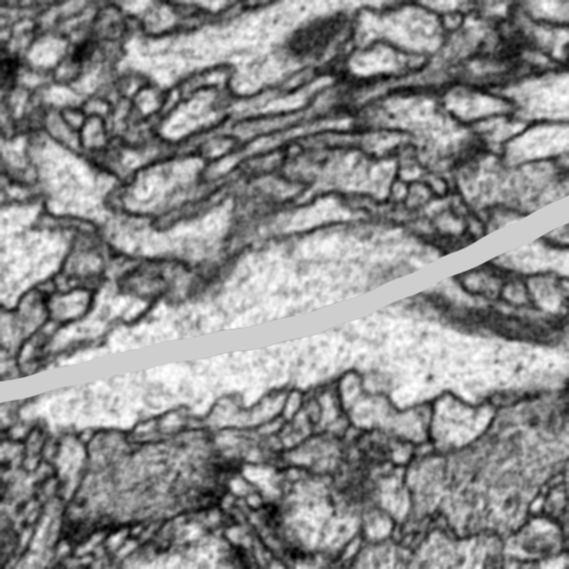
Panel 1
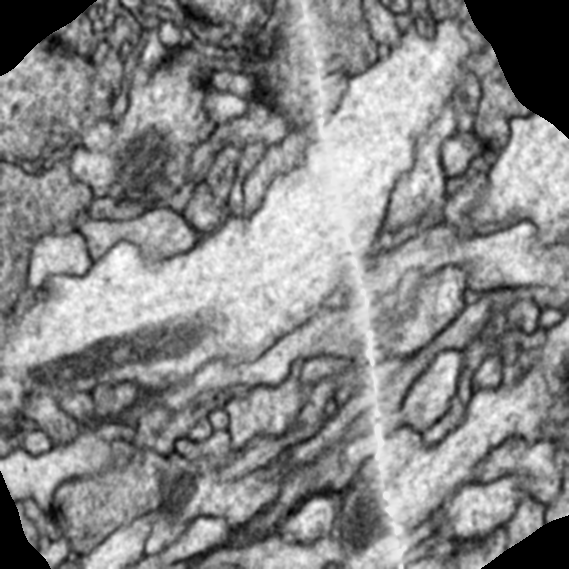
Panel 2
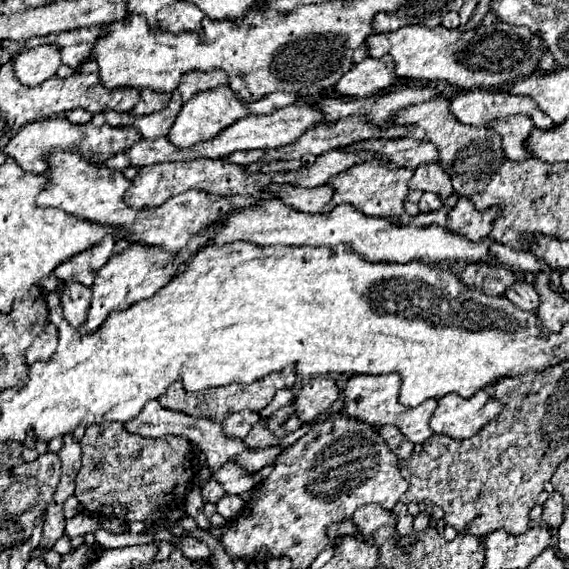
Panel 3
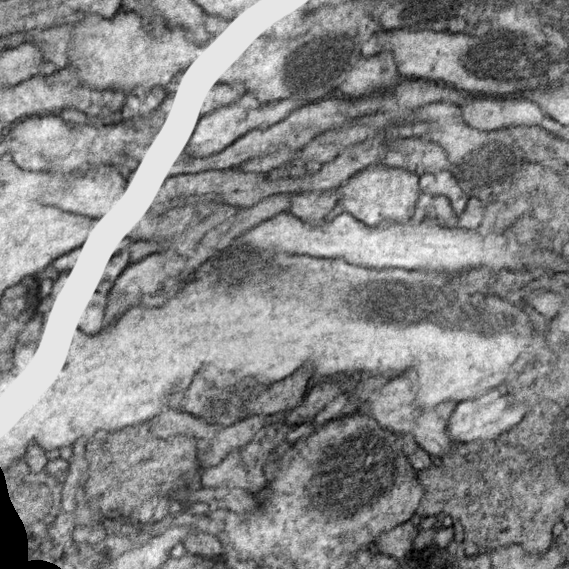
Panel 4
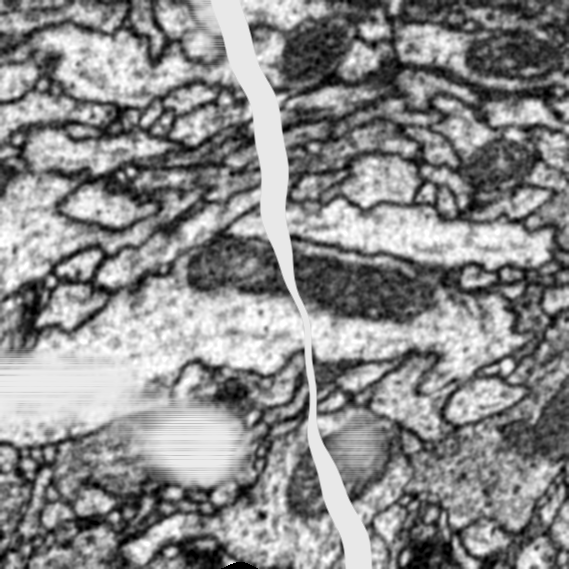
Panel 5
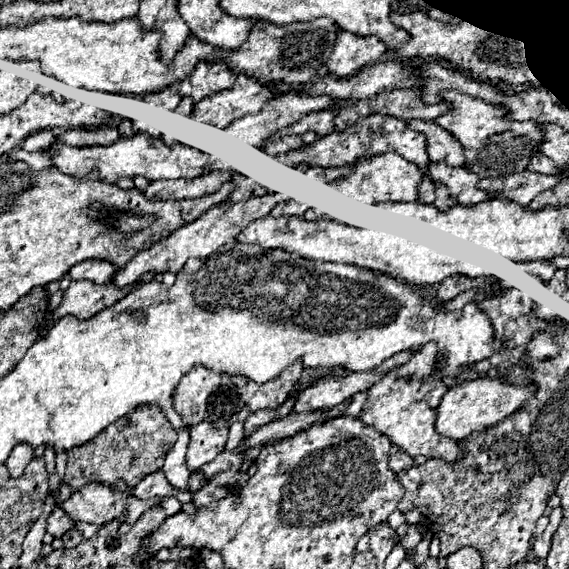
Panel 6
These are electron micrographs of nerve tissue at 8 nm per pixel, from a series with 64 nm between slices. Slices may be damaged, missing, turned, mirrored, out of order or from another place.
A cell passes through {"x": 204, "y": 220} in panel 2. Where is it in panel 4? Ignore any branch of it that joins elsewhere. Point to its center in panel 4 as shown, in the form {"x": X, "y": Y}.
{"x": 302, "y": 415}

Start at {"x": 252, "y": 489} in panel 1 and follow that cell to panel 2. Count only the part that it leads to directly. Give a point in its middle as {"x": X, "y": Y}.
{"x": 243, "y": 86}

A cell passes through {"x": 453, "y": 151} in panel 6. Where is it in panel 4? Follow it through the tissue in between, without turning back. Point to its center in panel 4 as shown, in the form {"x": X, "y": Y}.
{"x": 425, "y": 157}

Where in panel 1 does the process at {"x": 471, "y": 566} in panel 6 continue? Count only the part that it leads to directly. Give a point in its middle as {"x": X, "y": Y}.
{"x": 541, "y": 536}

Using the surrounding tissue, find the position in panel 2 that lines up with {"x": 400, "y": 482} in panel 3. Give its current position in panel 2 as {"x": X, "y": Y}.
{"x": 79, "y": 175}

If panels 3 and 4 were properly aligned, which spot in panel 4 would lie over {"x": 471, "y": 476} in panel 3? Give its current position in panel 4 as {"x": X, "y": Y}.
{"x": 491, "y": 489}

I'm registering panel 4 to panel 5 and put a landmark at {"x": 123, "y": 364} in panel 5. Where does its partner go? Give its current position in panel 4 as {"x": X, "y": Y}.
{"x": 143, "y": 365}

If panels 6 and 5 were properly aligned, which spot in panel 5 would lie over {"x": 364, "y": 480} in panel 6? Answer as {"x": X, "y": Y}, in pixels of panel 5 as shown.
{"x": 374, "y": 466}

